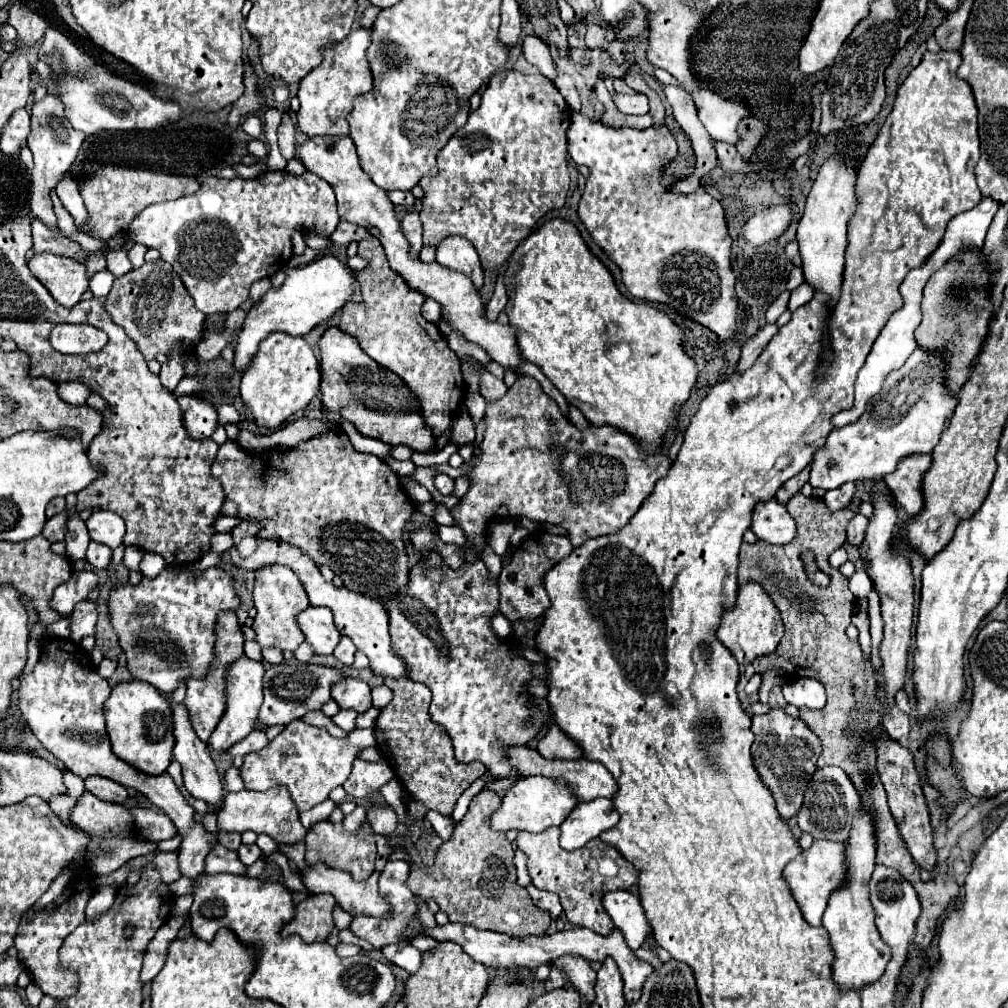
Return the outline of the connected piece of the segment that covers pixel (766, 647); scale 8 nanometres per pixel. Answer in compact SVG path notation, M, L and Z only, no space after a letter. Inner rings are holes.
M749 582L737 590L737 606L723 614L721 628L717 630L717 638L729 652L737 658L739 664L751 664L759 656L767 656L777 650L783 638L783 622L779 610L773 606L769 594L755 582Z

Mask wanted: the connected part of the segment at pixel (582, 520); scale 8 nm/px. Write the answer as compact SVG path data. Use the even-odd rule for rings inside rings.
M519 376L517 382L507 390L507 394L505 394L503 398L499 398L499 400L495 400L495 402L487 402L487 410L485 410L485 422L487 422L487 424L485 424L483 440L481 440L481 444L479 444L481 450L483 450L483 454L481 454L481 458L477 460L475 470L469 474L469 478L471 478L471 490L463 496L463 502L451 512L451 514L455 516L455 520L457 520L457 526L465 530L467 538L469 538L475 546L483 546L483 544L485 544L489 520L491 520L491 518L497 518L497 516L507 516L507 518L525 516L525 518L531 518L531 520L541 522L541 524L559 524L559 526L563 526L563 528L567 530L567 536L569 536L569 540L571 540L571 544L573 544L575 548L581 546L587 538L597 538L597 536L603 536L603 534L615 534L615 532L621 530L621 528L629 522L629 518L641 508L643 500L653 492L655 482L657 482L659 478L663 478L663 476L667 474L669 466L671 466L671 460L669 460L669 456L665 454L665 450L659 450L657 454L643 454L643 452L637 450L635 440L629 438L627 434L619 432L617 428L611 428L611 426L601 426L601 428L589 426L587 430L581 432L581 430L577 430L577 428L575 428L567 418L563 418L563 416L559 416L557 420L543 416L543 414L541 414L541 392L543 392L543 390L541 390L541 386L539 386L539 382L537 382L535 378L531 378L531 376ZM561 470L565 470L567 476L561 476ZM569 484L573 484L573 490L575 490L575 494L581 498L581 504L573 504L573 502L571 502L571 498L569 498Z

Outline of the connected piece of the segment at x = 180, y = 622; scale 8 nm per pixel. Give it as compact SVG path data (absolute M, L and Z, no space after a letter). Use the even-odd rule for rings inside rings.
M165 568L159 576L155 578L141 578L139 584L113 584L109 592L107 604L119 604L119 596L125 592L125 616L123 616L123 642L125 642L125 656L127 656L127 668L133 678L151 682L159 692L173 694L175 688L181 682L187 682L189 678L205 678L209 672L211 660L213 660L213 642L215 642L215 622L219 612L223 610L239 610L241 608L241 598L237 596L233 588L233 574L219 570L219 568L209 568L199 574L191 574L185 570L175 570L175 568ZM141 620L141 646L135 646L135 634L137 634L137 624Z

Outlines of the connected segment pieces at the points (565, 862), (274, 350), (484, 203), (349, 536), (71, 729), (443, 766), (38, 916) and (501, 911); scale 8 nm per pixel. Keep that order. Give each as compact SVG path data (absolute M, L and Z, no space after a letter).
M549 828L543 834L519 832L515 842L517 848L527 856L527 870L533 886L537 886L539 890L555 892L571 924L589 928L597 934L613 932L615 926L609 914L605 914L605 908L601 906L601 894L611 890L629 890L633 884L637 884L639 878L637 868L629 860L625 860L617 848L595 838L587 846L567 852L559 846L559 828Z
M273 332L259 344L255 360L241 376L241 398L245 406L251 408L257 426L273 430L293 412L303 410L319 392L319 384L319 360L315 358L311 346L299 336L295 338L285 332Z
M497 70L497 74L493 74L493 78L489 80L485 92L481 94L481 106L469 114L467 124L457 130L457 134L447 142L447 146L439 152L437 156L437 164L439 164L439 174L433 178L421 178L421 188L425 192L423 198L423 210L421 210L421 222L423 222L423 244L431 244L437 246L443 238L451 236L451 234L461 234L465 236L477 250L479 258L481 258L481 266L485 270L497 270L499 266L503 266L507 262L507 258L513 254L513 250L519 246L521 240L525 240L531 232L531 228L553 208L563 208L567 192L569 192L569 166L565 162L567 156L567 128L569 128L569 106L563 100L563 96L559 94L559 90L555 88L555 84L551 80L547 80L541 74L521 74L517 70Z
M327 432L327 434L321 434L321 436L315 436L311 440L305 440L305 442L299 442L293 450L289 450L287 454L279 454L277 450L271 450L271 452L265 452L265 454L259 454L259 456L253 456L249 452L245 452L243 448L239 448L235 442L227 440L227 444L219 446L219 454L213 462L213 468L211 468L213 476L221 480L223 484L223 490L227 494L227 500L223 504L223 514L225 516L239 516L241 520L257 520L257 522L263 522L263 530L259 532L259 538L265 538L265 540L283 540L283 542L289 542L293 546L299 546L305 554L309 554L309 558L313 558L313 562L317 566L331 566L331 570L343 578L343 584L349 588L349 590L355 590L355 592L361 592L361 594L367 594L367 588L369 588L369 598L373 600L379 600L379 602L387 602L391 600L397 590L401 586L407 584L407 574L409 574L409 566L407 566L407 554L405 554L405 544L403 544L403 526L405 522L411 518L411 514L415 512L415 506L413 502L409 500L409 496L401 490L401 480L399 476L383 462L379 460L377 456L373 454L363 454L363 452L357 452L349 438L345 434L335 434L335 432Z
M57 638L41 642L39 650L39 660L33 670L21 672L19 676L21 686L17 706L23 718L27 720L31 732L75 776L109 778L125 788L135 788L137 792L145 794L155 806L159 806L173 820L177 832L183 836L183 842L177 852L181 874L187 878L197 878L205 870L205 856L209 854L213 844L217 844L217 836L211 836L203 830L201 824L193 820L193 808L185 802L167 772L161 776L149 776L145 772L135 770L133 766L113 754L103 718L103 704L109 698L111 688L107 680L101 678L93 668L89 652L85 652L73 640Z
M385 678L385 686L393 690L395 698L381 710L375 724L379 752L391 764L395 776L413 798L425 802L429 810L451 816L457 798L485 772L485 766L481 762L455 762L447 732L441 726L435 726L429 718L431 692L425 684L417 684L405 678Z
M83 872L81 876L77 876L77 882L71 884L69 888L65 888L65 892L59 898L55 898L51 904L47 904L41 910L37 910L35 906L29 908L23 914L21 926L17 928L17 934L15 934L15 948L17 948L19 962L23 964L23 968L29 974L33 974L33 982L43 990L43 994L49 994L57 1000L71 998L73 992L77 992L77 974L75 974L75 970L63 968L59 964L59 948L61 948L65 936L69 932L73 932L81 922L85 922L85 906L87 906L89 898L93 896L91 882L93 882L93 874Z
M481 790L469 806L469 812L465 818L455 826L455 834L449 842L445 842L435 858L433 866L411 866L411 874L407 880L407 886L411 892L421 894L425 900L435 898L439 908L449 916L453 922L469 922L471 926L479 930L493 930L501 934L509 934L513 938L525 938L525 936L545 936L547 928L551 926L551 916L543 910L539 910L533 900L529 898L529 892L517 884L515 876L515 864L513 864L513 848L507 840L505 832L493 832L489 830L489 814L501 806L501 798L495 792Z

